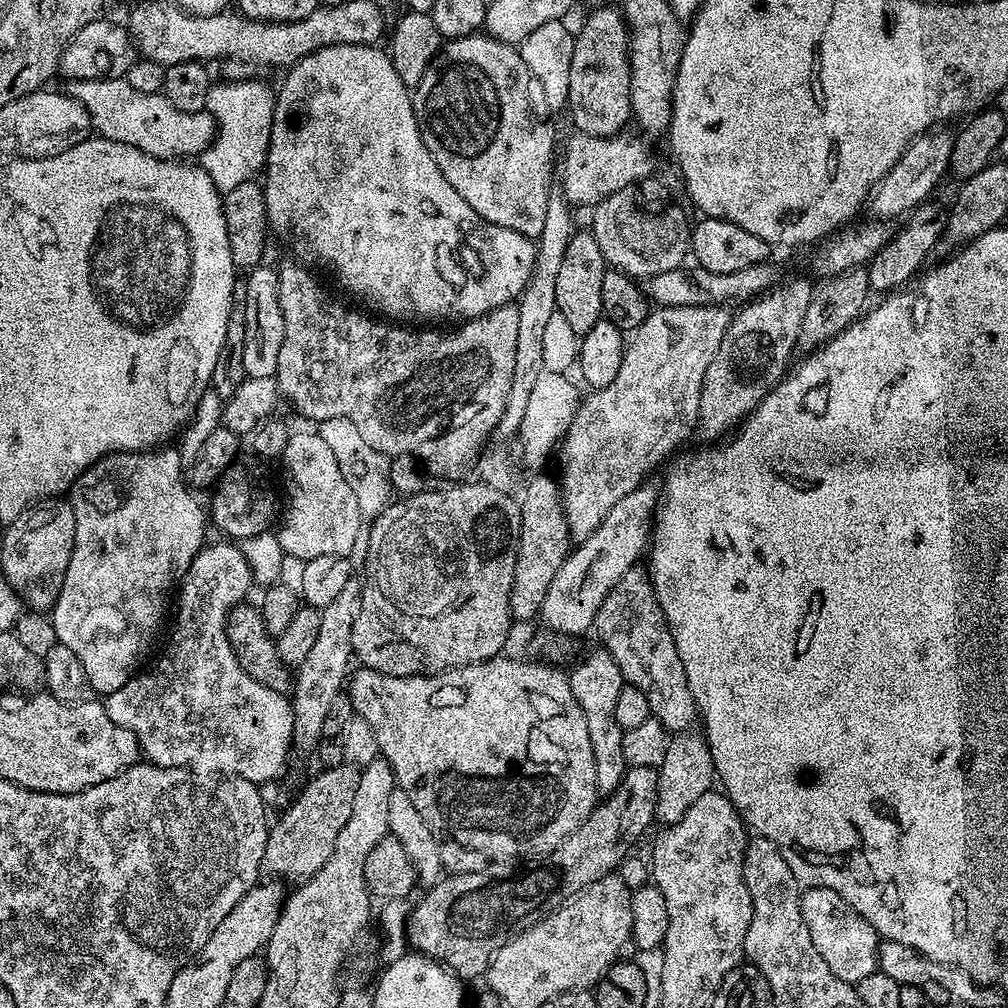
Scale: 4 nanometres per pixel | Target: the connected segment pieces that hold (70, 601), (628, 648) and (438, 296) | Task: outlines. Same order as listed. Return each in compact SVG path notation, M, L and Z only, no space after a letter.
M160 446L155 450L143 452L109 452L101 460L96 460L85 470L70 489L70 503L74 510L74 550L70 558L70 566L66 566L66 578L62 582L62 590L58 594L56 604L51 608L52 625L56 631L56 639L62 646L70 646L74 654L78 654L78 662L82 662L82 670L86 674L88 684L93 693L107 694L126 686L126 682L137 675L141 667L140 659L148 652L148 647L156 640L160 632L160 623L164 615L169 615L168 599L173 599L178 585L188 572L194 558L205 547L204 520L206 524L206 508L196 501L197 493L190 487L189 481L180 473L180 456L172 446Z
M643 567L632 568L622 574L620 581L613 586L610 594L602 602L596 615L594 632L600 635L599 643L618 662L618 670L624 675L625 684L633 684L642 694L646 694L646 702L650 702L652 716L668 728L669 733L679 734L689 731L692 723L697 723L698 709L690 694L690 686L686 682L686 670L682 666L682 658L678 658L678 646L674 646L672 631L668 629L666 618L660 609L652 578Z
M335 44L334 46L326 46L320 48L317 52L311 52L291 65L283 73L284 81L281 82L280 88L276 92L276 105L274 106L274 118L272 119L272 129L270 130L270 142L268 143L268 158L262 169L262 187L264 197L266 198L266 214L268 215L268 223L271 231L276 232L280 236L285 236L292 243L292 248L296 251L295 259L303 262L305 265L311 266L313 269L329 268L336 275L336 280L348 292L353 292L362 303L365 309L371 310L373 313L379 314L381 317L387 318L392 322L416 322L412 320L456 320L452 322L463 322L472 320L475 316L486 314L495 308L501 308L507 304L519 301L521 294L526 290L526 286L532 278L532 271L536 266L536 246L533 237L518 234L518 230L510 230L506 226L496 226L494 222L486 222L486 218L482 218L472 207L464 201L462 194L458 194L458 190L454 190L454 186L450 186L450 182L446 182L446 178L442 174L442 170L438 170L438 166L434 162L434 158L430 154L430 150L426 146L426 142L420 133L420 123L416 120L416 111L412 105L413 93L402 82L402 78L398 78L398 70L394 70L394 62L391 55L387 51L384 52L380 46L376 44Z

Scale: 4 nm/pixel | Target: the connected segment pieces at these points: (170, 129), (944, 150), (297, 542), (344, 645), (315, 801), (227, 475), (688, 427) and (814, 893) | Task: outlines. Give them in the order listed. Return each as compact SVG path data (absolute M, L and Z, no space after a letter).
M127 79L73 80L67 86L67 95L86 106L93 129L103 139L129 144L160 160L199 157L216 137L216 119L211 112L203 110L188 113L180 110L163 92L142 94L139 90L134 90Z
M929 130L923 136L919 136L900 156L900 161L881 178L870 196L870 208L872 204L872 212L876 215L873 217L884 222L892 222L895 216L903 217L911 213L912 209L925 203L931 197L928 195L939 186L944 172L946 176L949 171L948 163L954 141L951 131L949 133L940 131Z
M293 431L290 442L286 442L282 463L288 471L288 500L286 496L286 511L279 525L280 530L278 528L284 555L305 561L323 556L347 557L356 539L359 536L361 539L362 517L358 510L358 498L354 498L354 490L350 490L350 482L342 478L342 470L338 470L338 462L330 446L326 446L319 431Z
M353 578L342 586L342 594L330 602L330 606L322 609L322 627L318 630L318 638L314 638L314 647L310 654L306 654L306 662L302 662L294 672L294 689L290 694L294 730L292 738L297 749L315 749L320 741L322 722L326 722L326 714L330 711L330 702L341 695L346 681L350 676L348 663L353 663L352 655L352 627L354 618L360 609L359 579Z
M347 762L333 768L320 770L320 773L297 794L296 801L281 814L280 821L277 824L275 821L269 827L262 865L263 871L265 873L273 872L276 875L273 877L284 882L293 880L293 885L296 886L303 884L314 874L318 874L318 870L322 870L322 866L326 866L330 854L334 854L334 842L338 842L338 833L341 832L342 826L346 826L346 822L350 818L350 810L354 806L354 793L358 790L359 777L360 768Z
M237 458L233 460L232 465L230 465L229 468L226 469L226 471L224 471L223 476L220 477L218 483L215 485L214 491L211 493L211 495L213 494L212 508L210 504L211 523L213 520L213 522L216 523L217 526L220 527L221 530L224 531L226 535L228 535L225 537L231 538L233 541L236 541L236 542L241 542L246 539L254 538L255 535L261 535L263 532L269 531L269 529L273 527L271 524L274 523L273 525L275 525L277 523L278 517L281 515L281 512L282 512L282 500L281 500L281 497L280 497L280 500L278 497L276 497L276 484L274 481L272 481L271 474L268 473L269 465L265 463L265 461L259 458L247 458L247 459L248 460L243 460L243 458Z
M715 304L653 307L646 322L642 322L642 326L638 326L625 343L622 366L618 366L618 375L614 382L610 382L610 386L605 388L589 391L581 399L580 408L574 414L558 448L558 483L564 501L568 534L573 541L590 538L602 518L610 514L610 506L614 506L614 502L645 483L649 479L648 472L654 471L660 463L663 465L677 451L675 448L688 435L693 435L700 417L702 382L728 330L728 312L727 307Z
M805 887L800 893L800 905L802 906L802 918L806 918L806 926L810 930L810 942L814 942L814 950L822 954L822 962L830 966L830 971L837 978L842 978L842 982L854 986L859 980L866 978L866 974L877 972L880 963L881 937L877 936L874 926L870 926L870 922L863 920L838 893L825 888Z

